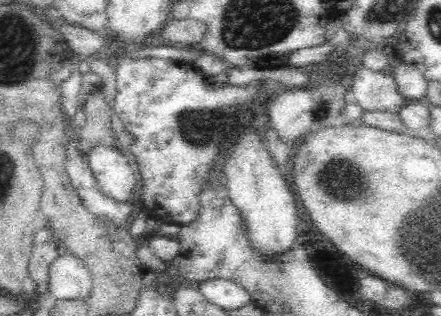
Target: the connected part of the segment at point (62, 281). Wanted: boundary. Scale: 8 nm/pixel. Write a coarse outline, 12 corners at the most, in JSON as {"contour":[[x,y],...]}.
{"contour":[[71,253],[49,266],[47,286],[56,300],[84,299],[89,269]]}

